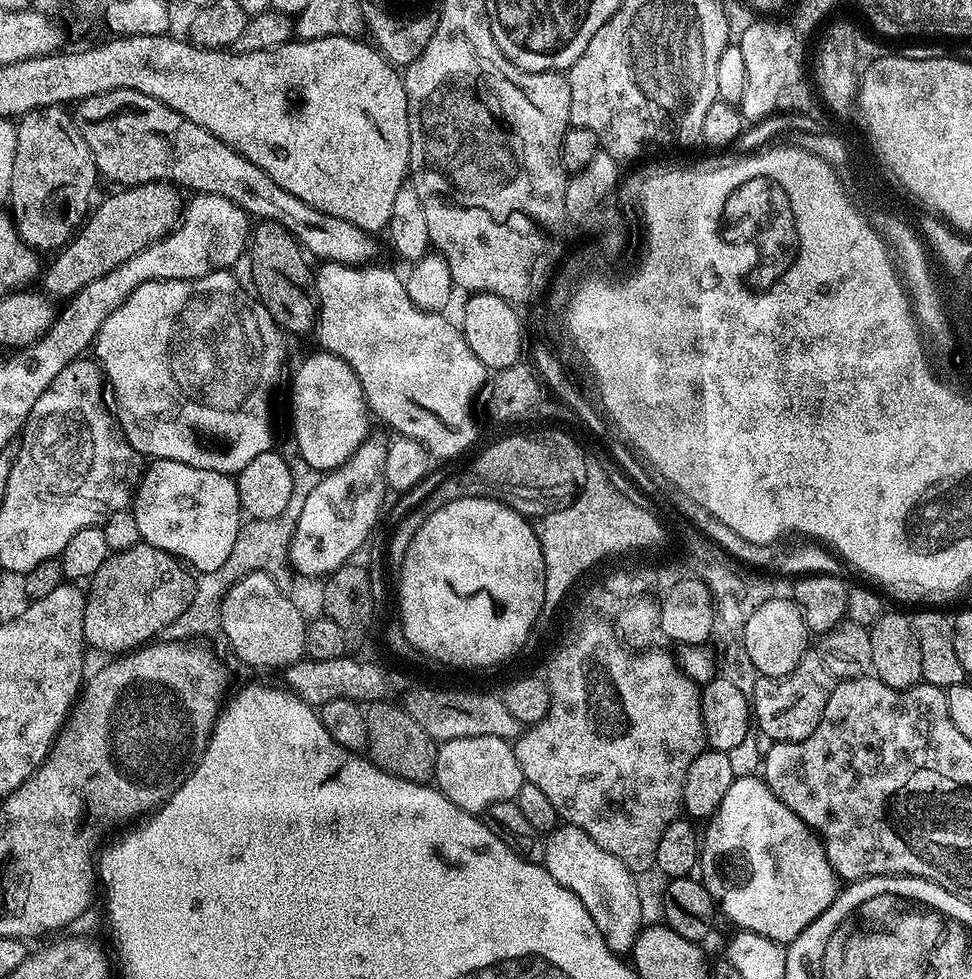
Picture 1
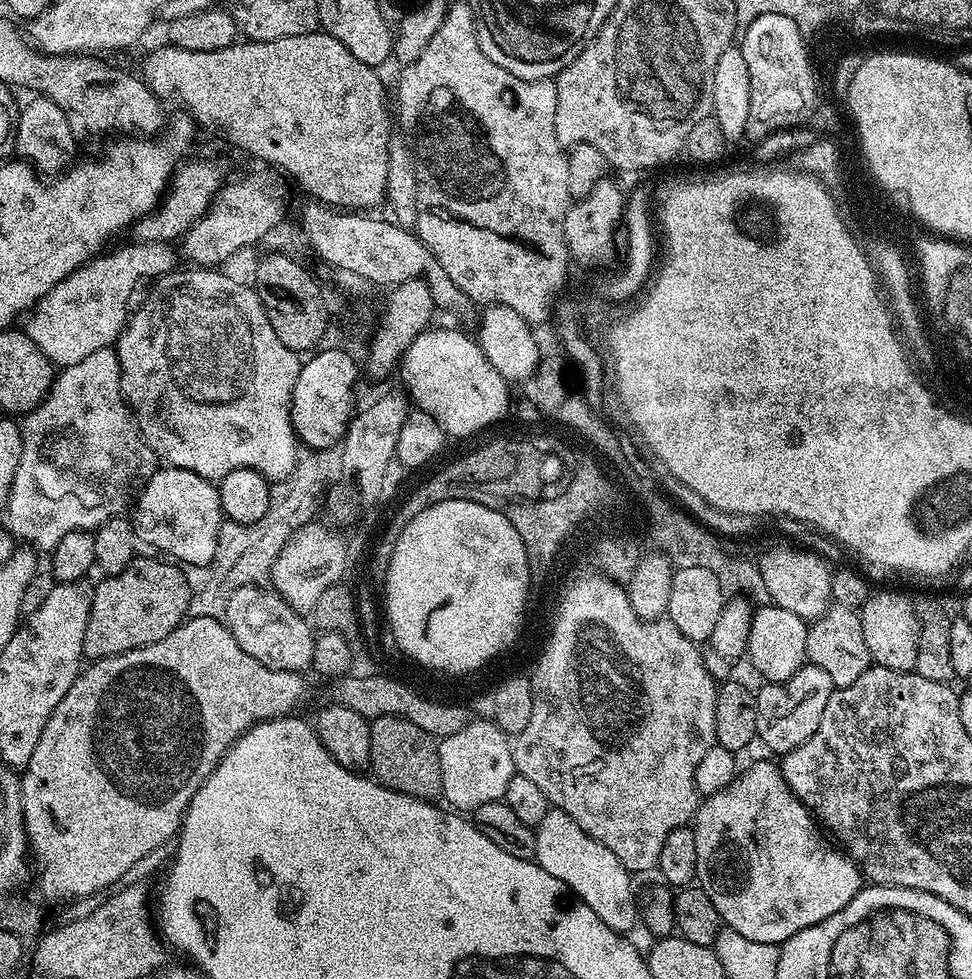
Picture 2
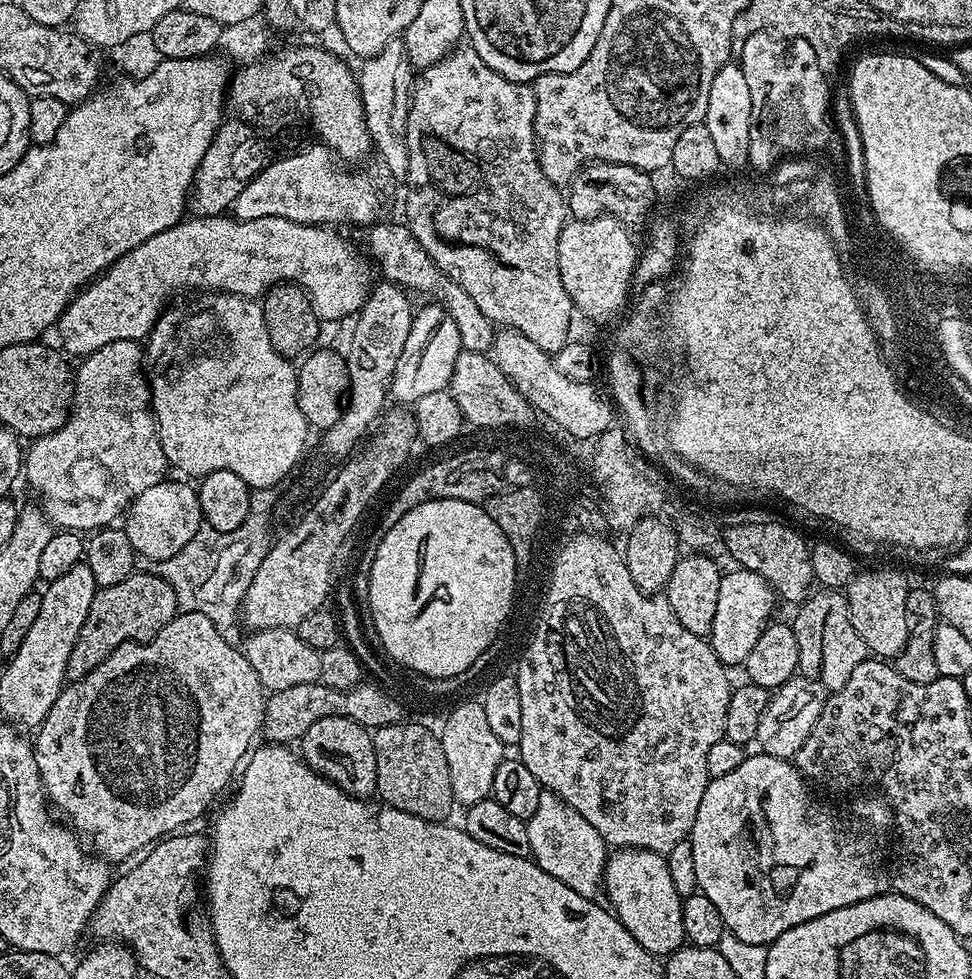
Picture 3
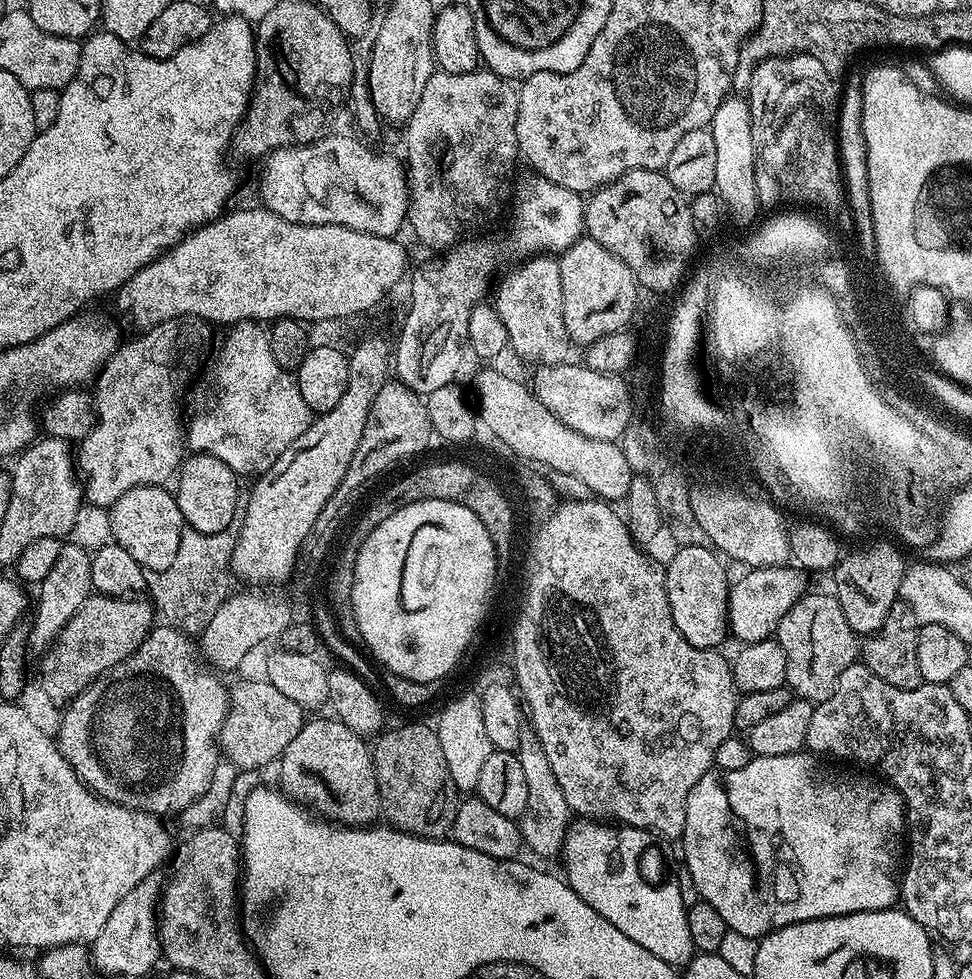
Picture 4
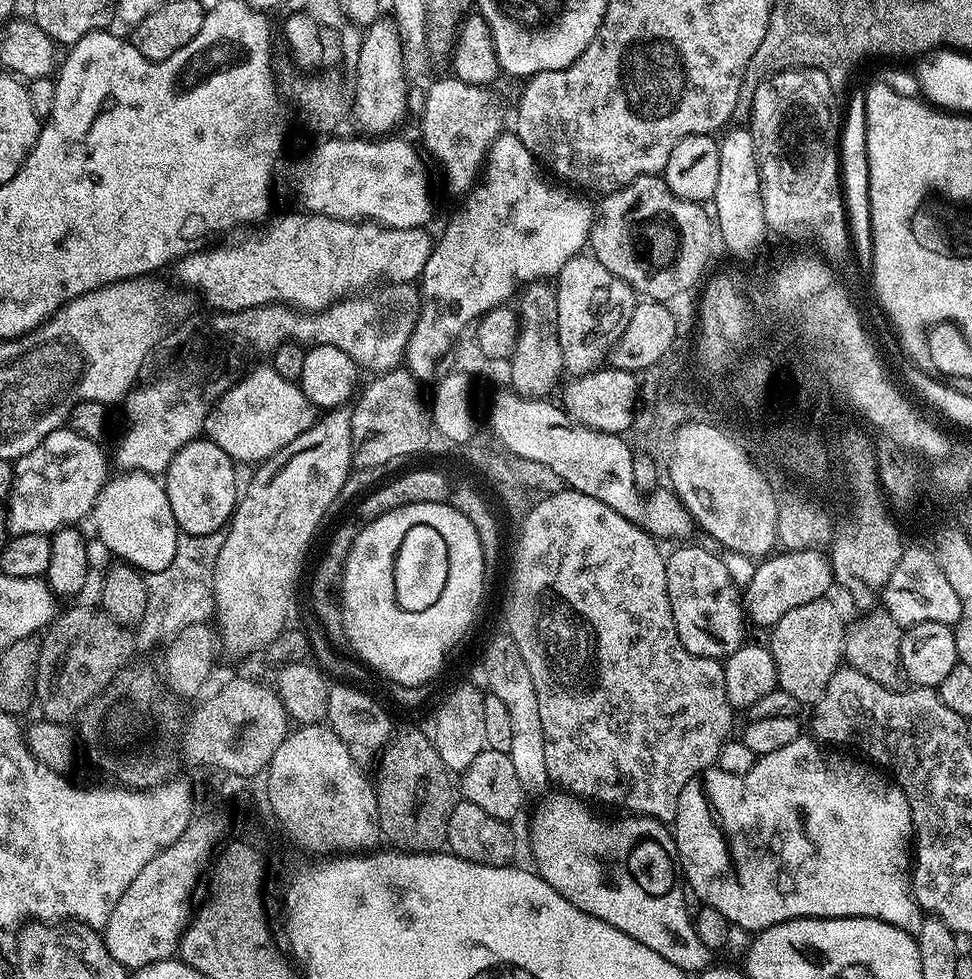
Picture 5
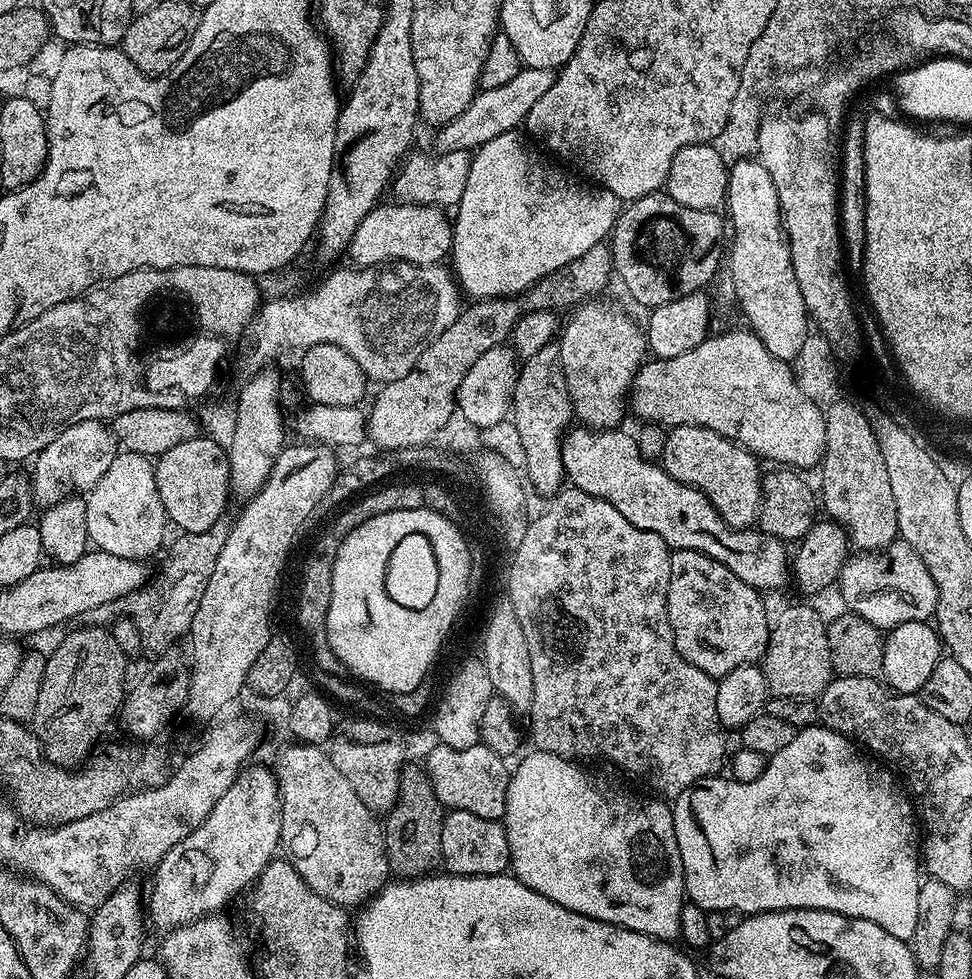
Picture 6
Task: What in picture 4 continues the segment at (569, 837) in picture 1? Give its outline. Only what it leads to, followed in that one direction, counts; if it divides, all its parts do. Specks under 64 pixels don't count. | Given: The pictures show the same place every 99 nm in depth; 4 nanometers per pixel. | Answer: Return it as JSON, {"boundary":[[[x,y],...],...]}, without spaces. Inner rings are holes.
{"boundary":[[[525,730],[519,738],[519,761],[525,771],[526,790],[529,791],[526,810],[519,820],[520,832],[523,834],[524,843],[528,850],[544,857],[556,857],[563,851],[565,834],[572,824],[573,810],[566,801],[558,780],[554,777],[554,770],[550,769],[550,762],[537,742],[535,732]]]}

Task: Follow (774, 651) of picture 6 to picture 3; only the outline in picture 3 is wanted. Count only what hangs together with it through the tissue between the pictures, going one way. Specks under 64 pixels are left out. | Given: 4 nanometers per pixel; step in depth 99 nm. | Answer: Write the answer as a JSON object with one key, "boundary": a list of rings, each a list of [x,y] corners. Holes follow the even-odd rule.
{"boundary":[[[816,590],[797,608],[800,609],[790,623],[798,640],[799,675],[816,680],[829,693],[842,690],[850,674],[870,656],[866,642],[858,638],[858,630],[854,630],[854,622],[850,622],[847,595],[840,590]]]}

